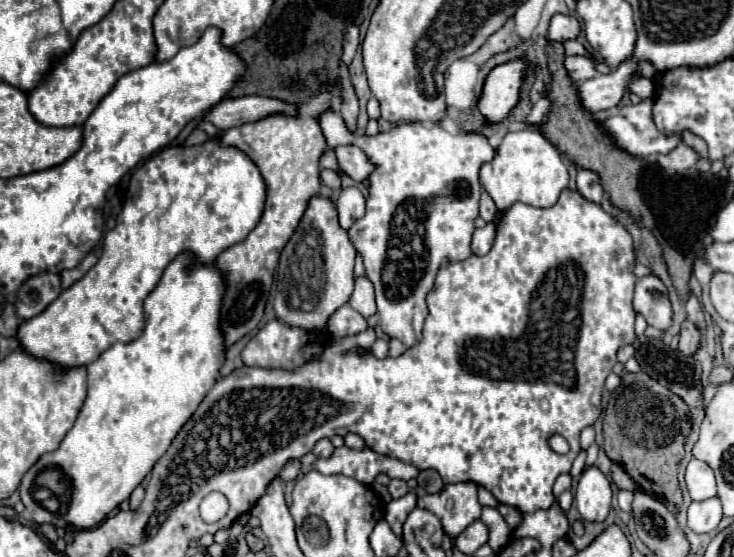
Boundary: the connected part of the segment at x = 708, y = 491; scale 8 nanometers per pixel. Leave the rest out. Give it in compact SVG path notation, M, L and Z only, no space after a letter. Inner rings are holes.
M692 458L690 464L686 466L686 488L690 492L690 498L698 502L716 496L716 480L712 468Z

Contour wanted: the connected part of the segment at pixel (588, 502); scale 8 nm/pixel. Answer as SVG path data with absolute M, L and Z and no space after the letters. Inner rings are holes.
M596 468L582 472L576 488L576 506L584 522L604 522L610 512L612 488L608 478Z

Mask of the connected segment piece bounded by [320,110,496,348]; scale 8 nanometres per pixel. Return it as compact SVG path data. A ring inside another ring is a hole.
M334 110L320 116L320 126L328 148L356 144L368 154L372 164L376 164L376 170L370 176L366 214L354 222L354 226L348 230L348 238L356 252L362 254L366 276L374 284L380 328L390 338L398 338L410 348L422 338L422 326L428 316L426 294L434 286L436 272L442 266L466 260L472 254L470 240L474 232L474 220L478 218L478 200L482 194L478 172L484 162L494 158L496 150L490 146L488 138L478 132L448 134L440 126L426 128L422 124L402 124L388 132L378 132L376 136L364 136L358 132L354 134L346 130L342 116Z

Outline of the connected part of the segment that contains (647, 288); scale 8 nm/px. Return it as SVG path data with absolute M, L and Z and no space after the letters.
M656 276L636 280L634 312L642 314L646 322L658 330L666 330L672 322L672 308L666 286Z

